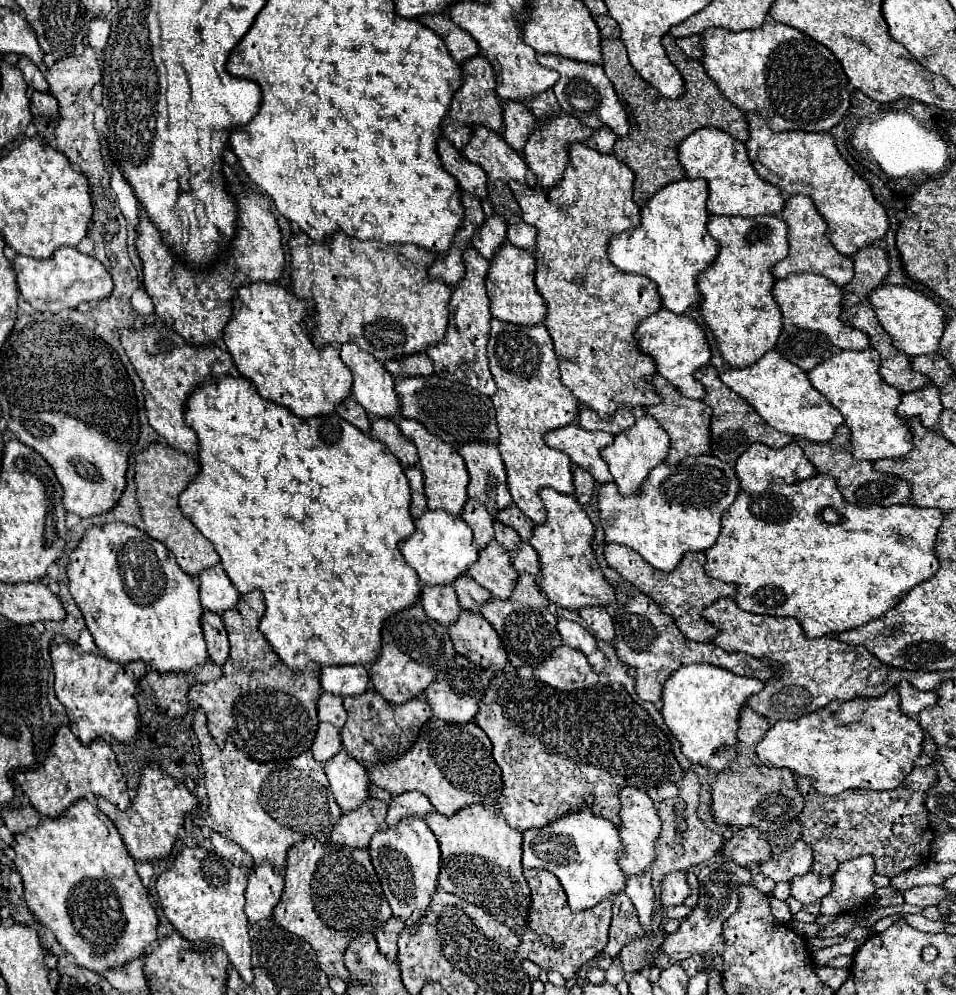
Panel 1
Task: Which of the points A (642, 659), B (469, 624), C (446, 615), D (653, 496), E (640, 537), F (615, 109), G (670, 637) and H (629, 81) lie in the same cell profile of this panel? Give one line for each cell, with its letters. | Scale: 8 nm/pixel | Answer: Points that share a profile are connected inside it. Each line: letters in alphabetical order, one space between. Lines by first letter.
A G
B
C
D E
F
H

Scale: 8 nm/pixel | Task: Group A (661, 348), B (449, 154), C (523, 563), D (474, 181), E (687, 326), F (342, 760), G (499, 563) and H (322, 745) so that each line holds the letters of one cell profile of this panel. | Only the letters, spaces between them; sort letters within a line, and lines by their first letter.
A E
B D
C
F
G
H

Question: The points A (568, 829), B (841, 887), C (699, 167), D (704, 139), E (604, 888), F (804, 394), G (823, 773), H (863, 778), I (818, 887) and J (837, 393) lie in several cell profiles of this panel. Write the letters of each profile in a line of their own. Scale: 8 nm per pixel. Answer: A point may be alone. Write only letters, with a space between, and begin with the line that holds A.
A E
B
C D
F
G H
I
J

